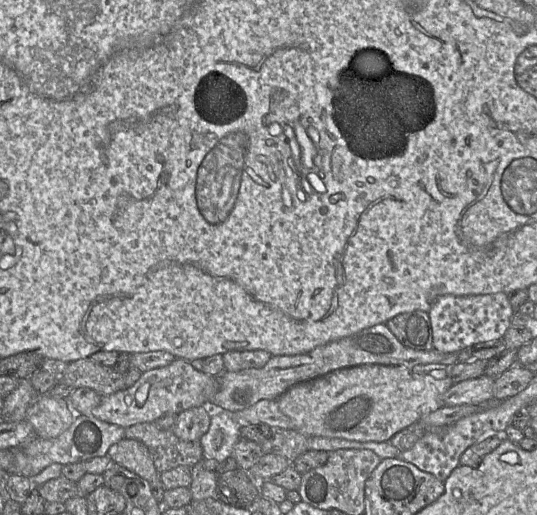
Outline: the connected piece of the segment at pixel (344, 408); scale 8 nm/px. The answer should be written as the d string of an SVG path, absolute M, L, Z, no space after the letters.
M366 364L341 368L296 384L277 402L280 411L290 419L292 429L306 436L384 442L444 407L443 396L452 385L450 367L443 364Z

